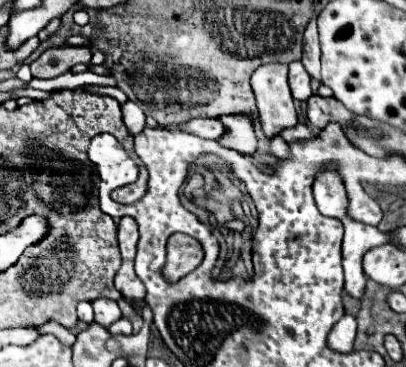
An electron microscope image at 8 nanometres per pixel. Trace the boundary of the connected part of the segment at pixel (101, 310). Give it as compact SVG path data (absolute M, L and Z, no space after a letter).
M109 299L93 301L93 309L95 309L95 321L103 327L109 327L111 323L115 323L121 317L119 305L115 301L109 301Z

